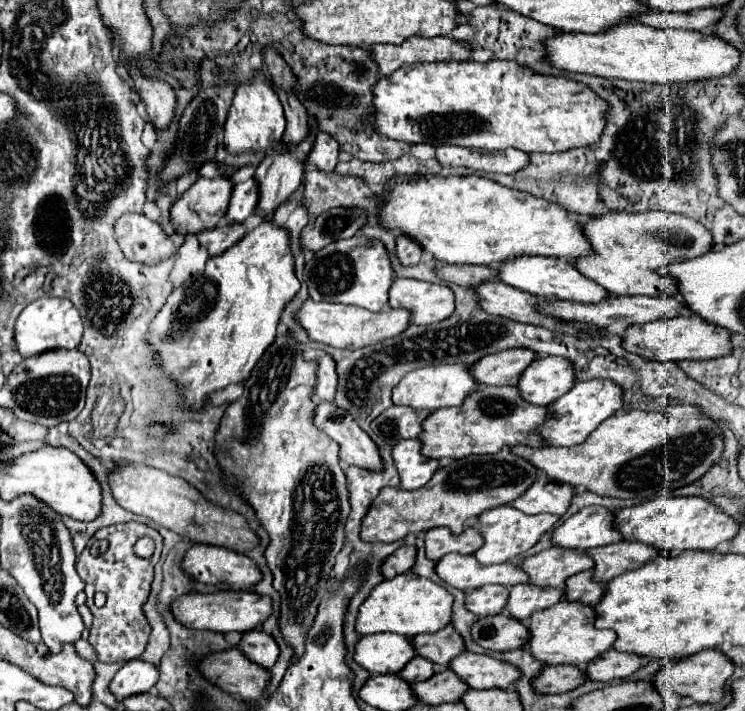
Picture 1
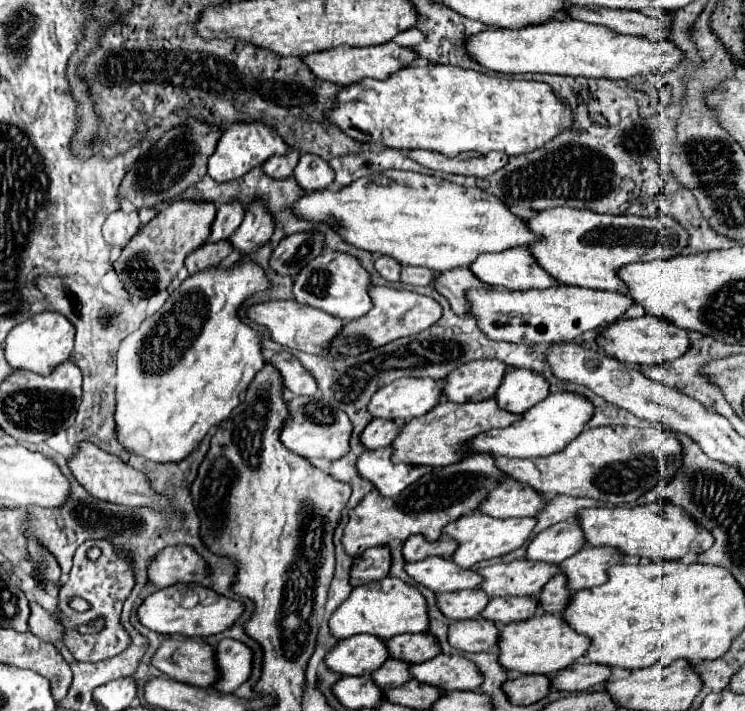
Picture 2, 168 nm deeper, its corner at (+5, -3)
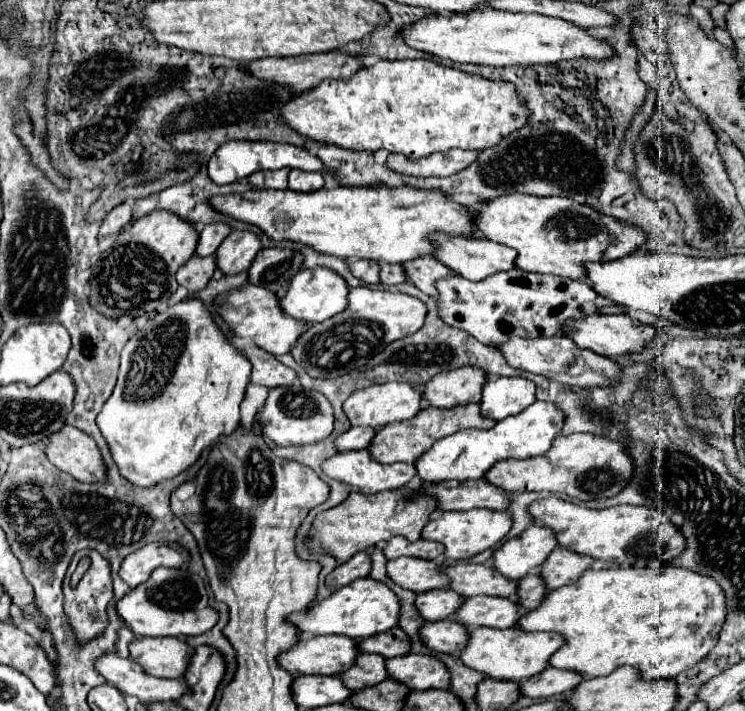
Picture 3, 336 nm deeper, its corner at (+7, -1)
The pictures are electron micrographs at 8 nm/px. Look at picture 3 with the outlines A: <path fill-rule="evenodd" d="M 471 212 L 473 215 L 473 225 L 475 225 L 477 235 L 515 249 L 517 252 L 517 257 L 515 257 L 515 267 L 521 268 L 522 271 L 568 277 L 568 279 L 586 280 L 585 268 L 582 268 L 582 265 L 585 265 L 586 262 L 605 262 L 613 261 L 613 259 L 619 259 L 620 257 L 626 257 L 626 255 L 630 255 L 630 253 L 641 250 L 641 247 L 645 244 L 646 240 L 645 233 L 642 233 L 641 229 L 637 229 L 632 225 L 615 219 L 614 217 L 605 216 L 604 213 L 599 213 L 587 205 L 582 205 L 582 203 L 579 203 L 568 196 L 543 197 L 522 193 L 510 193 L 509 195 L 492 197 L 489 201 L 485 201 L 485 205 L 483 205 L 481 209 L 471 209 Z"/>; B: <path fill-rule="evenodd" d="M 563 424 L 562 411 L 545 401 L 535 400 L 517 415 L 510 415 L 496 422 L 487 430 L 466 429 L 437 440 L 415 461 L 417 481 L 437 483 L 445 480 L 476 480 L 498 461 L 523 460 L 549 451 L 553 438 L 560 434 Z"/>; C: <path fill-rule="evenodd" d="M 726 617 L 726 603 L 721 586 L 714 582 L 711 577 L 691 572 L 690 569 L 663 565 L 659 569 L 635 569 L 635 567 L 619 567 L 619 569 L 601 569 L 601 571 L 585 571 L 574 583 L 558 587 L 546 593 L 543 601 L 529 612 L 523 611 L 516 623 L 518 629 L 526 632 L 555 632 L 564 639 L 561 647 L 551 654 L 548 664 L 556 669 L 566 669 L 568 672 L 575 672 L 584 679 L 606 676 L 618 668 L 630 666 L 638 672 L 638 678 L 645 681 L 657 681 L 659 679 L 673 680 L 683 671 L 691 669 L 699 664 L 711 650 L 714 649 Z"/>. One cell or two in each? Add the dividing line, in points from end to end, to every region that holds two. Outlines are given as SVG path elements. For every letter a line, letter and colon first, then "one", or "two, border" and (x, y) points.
A: one
B: one
C: one

